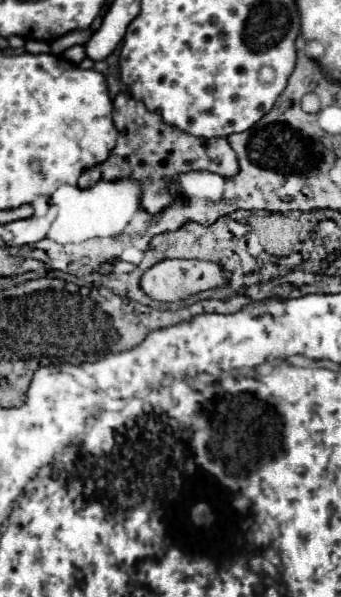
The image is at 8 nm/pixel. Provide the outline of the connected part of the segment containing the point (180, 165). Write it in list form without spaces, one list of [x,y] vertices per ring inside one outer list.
[[[119,93],[113,101],[113,121],[119,133],[117,145],[109,153],[109,157],[101,163],[95,165],[93,169],[85,169],[79,177],[79,187],[87,189],[99,179],[123,179],[123,177],[133,177],[143,181],[143,197],[141,205],[149,213],[159,213],[163,211],[175,197],[179,197],[179,191],[169,187],[169,181],[175,179],[179,173],[185,171],[195,171],[195,169],[207,169],[213,173],[219,173],[223,177],[233,177],[239,171],[237,165],[237,155],[233,153],[231,145],[227,143],[225,137],[215,137],[215,139],[201,139],[193,137],[189,133],[183,133],[177,127],[171,127],[161,121],[159,113],[147,111],[143,101],[133,99],[131,95]]]

